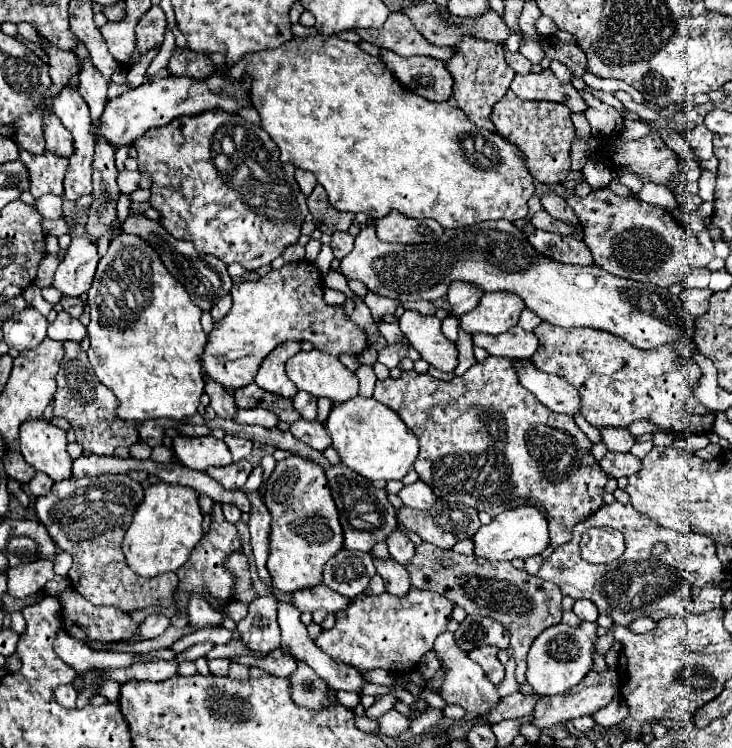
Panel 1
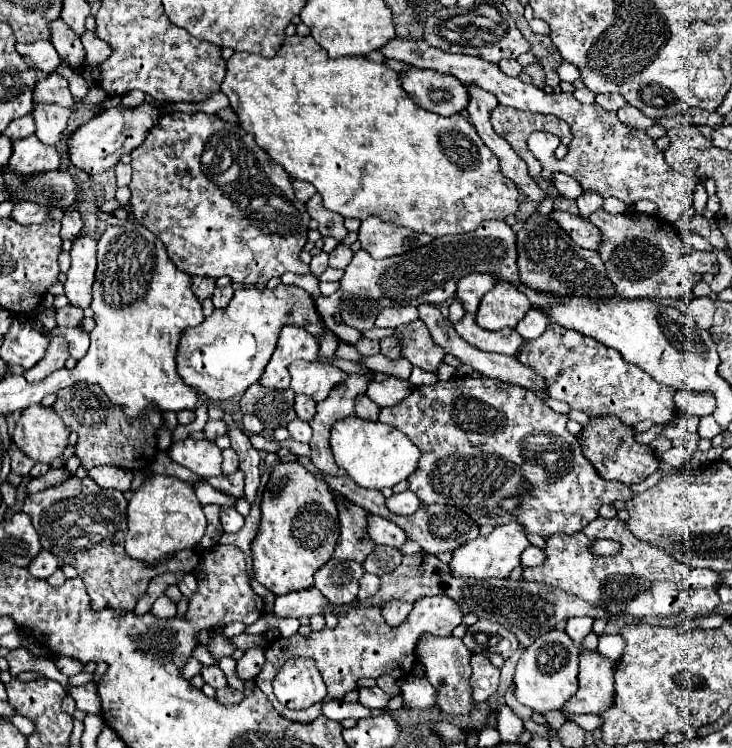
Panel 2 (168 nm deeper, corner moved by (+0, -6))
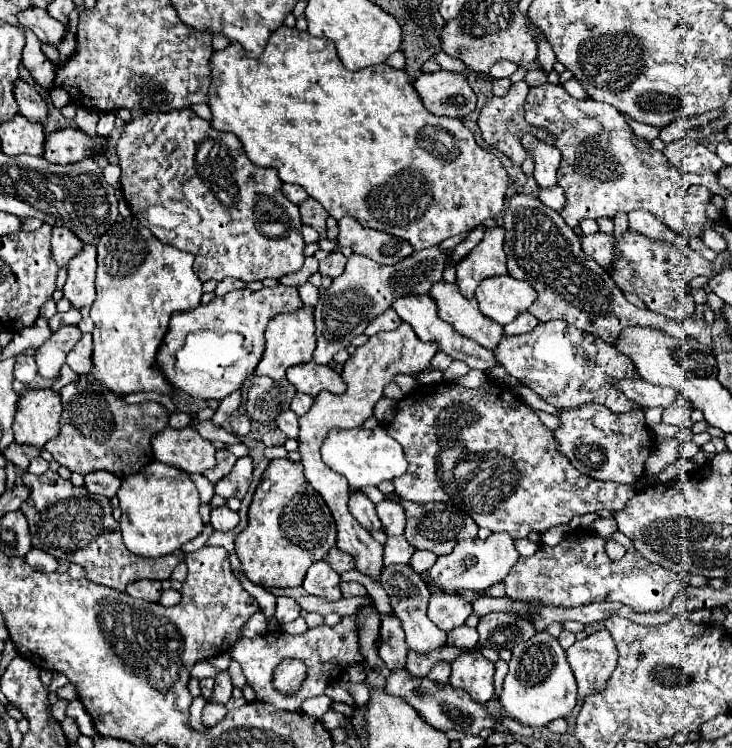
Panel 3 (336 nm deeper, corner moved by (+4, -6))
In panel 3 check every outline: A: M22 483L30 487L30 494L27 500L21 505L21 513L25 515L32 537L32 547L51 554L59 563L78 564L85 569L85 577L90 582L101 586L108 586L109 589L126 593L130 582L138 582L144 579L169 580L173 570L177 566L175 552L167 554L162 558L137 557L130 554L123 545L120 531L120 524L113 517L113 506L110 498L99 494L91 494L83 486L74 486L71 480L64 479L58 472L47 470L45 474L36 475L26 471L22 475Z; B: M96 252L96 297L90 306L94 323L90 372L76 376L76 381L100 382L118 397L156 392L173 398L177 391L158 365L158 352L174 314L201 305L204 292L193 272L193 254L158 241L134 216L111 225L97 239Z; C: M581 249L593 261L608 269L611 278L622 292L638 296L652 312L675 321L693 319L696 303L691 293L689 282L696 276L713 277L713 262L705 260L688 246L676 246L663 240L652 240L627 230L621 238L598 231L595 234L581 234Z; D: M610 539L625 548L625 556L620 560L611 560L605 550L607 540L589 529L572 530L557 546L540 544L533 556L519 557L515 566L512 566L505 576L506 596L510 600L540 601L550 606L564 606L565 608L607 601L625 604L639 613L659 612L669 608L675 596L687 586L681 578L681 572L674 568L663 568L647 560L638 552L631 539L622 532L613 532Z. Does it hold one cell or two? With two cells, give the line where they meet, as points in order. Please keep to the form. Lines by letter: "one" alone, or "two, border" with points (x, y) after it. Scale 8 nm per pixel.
A: one
B: one
C: two, border (614, 238), (613, 259), (609, 269)
D: one

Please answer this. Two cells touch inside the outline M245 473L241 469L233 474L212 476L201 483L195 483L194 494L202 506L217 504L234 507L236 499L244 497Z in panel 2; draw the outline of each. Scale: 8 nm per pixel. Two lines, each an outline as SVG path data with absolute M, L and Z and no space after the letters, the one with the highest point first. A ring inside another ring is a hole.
M241 469L233 472L233 474L212 476L206 479L215 490L219 490L223 494L230 494L235 499L244 497L244 480L245 473Z
M205 480L201 483L195 483L194 494L202 506L217 504L222 507L234 507L234 502L236 501L234 496L223 494L219 490L215 490L213 486Z

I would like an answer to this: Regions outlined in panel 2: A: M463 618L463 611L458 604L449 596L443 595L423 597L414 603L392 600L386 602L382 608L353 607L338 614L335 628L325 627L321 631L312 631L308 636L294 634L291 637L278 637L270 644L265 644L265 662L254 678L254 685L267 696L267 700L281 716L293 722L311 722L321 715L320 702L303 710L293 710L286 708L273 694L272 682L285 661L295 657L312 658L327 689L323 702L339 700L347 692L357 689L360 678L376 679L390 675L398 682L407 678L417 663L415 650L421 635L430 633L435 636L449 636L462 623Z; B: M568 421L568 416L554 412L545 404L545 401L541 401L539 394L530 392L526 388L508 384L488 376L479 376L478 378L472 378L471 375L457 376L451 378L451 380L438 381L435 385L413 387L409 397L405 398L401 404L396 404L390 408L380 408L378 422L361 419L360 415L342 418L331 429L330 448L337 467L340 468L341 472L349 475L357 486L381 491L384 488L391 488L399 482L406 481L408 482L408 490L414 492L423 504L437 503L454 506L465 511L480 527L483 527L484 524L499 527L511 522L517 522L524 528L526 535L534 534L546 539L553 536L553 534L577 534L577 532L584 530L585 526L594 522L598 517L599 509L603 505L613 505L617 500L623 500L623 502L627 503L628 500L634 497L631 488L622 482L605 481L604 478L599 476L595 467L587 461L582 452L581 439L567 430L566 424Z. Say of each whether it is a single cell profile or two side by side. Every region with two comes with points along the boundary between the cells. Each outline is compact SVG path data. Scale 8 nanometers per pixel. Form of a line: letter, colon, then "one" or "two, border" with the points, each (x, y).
A: two, border (412, 603), (403, 623), (396, 626), (390, 626), (383, 620), (382, 608)
B: two, border (379, 421), (396, 427), (419, 450), (420, 458), (416, 467), (406, 477), (406, 481)

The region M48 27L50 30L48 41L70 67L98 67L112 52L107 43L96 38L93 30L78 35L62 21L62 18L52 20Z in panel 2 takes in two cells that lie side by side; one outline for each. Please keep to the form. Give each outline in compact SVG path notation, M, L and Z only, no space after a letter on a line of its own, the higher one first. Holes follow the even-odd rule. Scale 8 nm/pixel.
M57 18L49 22L49 42L53 44L59 56L74 68L85 68L85 49L80 40L80 35L74 33L62 21L62 18Z
M86 31L83 35L80 35L80 40L85 49L85 68L98 67L101 62L104 62L106 58L109 58L111 48L103 40L96 38L94 31Z

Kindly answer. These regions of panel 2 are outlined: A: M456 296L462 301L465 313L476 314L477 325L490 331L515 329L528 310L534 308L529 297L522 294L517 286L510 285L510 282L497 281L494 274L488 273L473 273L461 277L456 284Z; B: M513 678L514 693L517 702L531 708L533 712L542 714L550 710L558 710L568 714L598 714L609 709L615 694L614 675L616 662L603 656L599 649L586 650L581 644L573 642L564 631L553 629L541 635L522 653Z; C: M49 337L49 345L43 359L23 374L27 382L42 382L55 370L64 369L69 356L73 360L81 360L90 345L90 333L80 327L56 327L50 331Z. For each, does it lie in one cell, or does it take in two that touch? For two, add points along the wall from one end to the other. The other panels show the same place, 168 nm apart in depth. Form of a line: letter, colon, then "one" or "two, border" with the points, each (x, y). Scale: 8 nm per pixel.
A: two, border (498, 282), (480, 298), (476, 313)
B: two, border (581, 648), (578, 654), (577, 690), (560, 710)
C: two, border (50, 337), (61, 336), (67, 343), (70, 355)

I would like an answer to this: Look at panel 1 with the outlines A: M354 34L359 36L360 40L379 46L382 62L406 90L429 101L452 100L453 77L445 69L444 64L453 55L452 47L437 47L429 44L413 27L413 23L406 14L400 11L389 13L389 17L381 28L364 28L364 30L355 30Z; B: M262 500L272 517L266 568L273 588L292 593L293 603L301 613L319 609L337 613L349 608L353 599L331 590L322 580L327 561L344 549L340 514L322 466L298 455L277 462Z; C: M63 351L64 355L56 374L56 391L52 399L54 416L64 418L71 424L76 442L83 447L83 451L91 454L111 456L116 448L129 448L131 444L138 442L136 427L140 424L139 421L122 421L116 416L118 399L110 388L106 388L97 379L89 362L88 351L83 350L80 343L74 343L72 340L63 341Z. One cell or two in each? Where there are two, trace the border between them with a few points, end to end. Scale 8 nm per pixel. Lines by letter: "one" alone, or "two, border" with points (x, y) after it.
A: two, border (381, 49), (384, 47), (401, 55), (430, 55), (443, 63)
B: two, border (322, 583), (317, 583), (302, 590), (298, 589), (292, 593)
C: one

